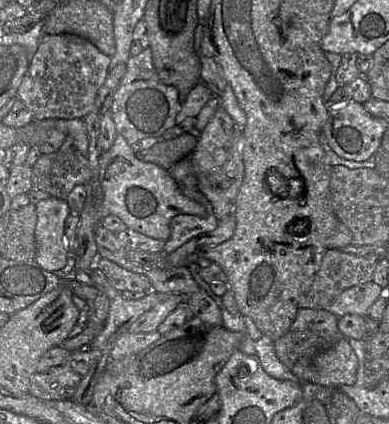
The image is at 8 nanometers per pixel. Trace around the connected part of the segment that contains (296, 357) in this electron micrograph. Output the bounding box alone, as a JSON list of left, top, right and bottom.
[275,308,344,381]

